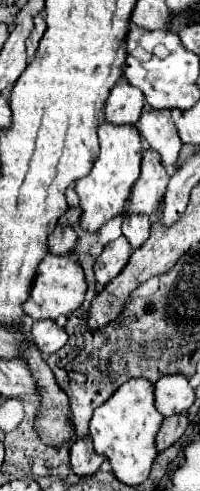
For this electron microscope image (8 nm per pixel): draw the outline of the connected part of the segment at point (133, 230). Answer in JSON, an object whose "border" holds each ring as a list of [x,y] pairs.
{"border":[[[130,215],[124,217],[122,235],[128,239],[132,249],[138,249],[150,237],[150,221],[146,215]]]}

